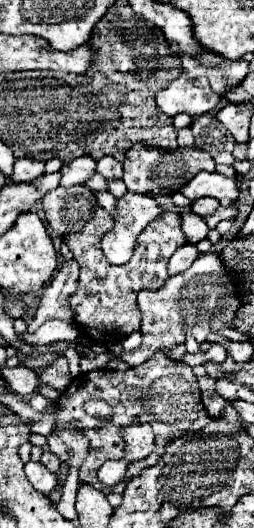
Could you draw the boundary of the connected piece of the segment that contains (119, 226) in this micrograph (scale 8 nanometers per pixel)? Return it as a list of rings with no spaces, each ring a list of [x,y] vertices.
[[[127,192],[123,198],[117,198],[115,202],[115,216],[113,216],[113,228],[103,236],[103,252],[111,264],[125,264],[133,250],[137,236],[149,224],[149,220],[155,220],[161,214],[161,208],[151,196],[141,196]]]

